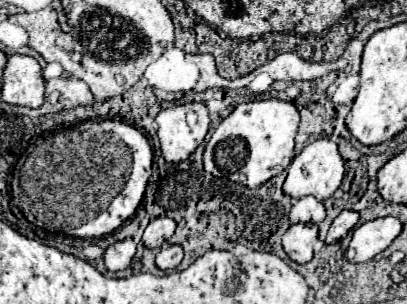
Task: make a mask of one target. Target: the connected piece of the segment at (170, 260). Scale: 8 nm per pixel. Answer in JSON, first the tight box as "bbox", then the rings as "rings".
{"bbox":[156,244,182,270],"rings":[[[166,244],[162,246],[162,250],[156,254],[156,266],[160,270],[174,270],[180,262],[182,262],[182,246],[176,244]]]}

